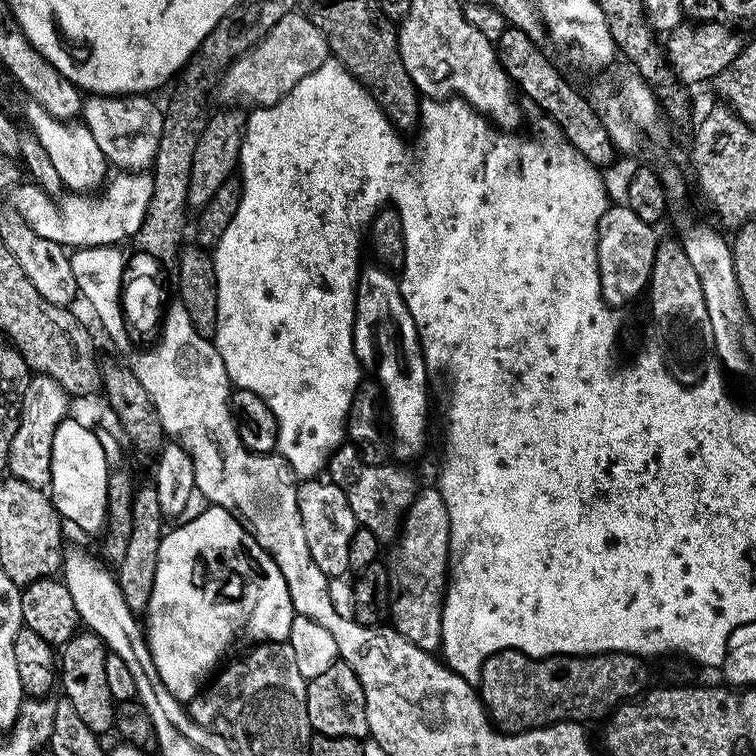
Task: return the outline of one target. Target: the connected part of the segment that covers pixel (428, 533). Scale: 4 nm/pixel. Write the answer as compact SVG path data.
M432 486L421 491L412 500L412 505L406 510L400 522L400 535L395 541L396 549L392 552L392 560L387 561L388 577L390 578L390 624L407 640L414 642L422 650L435 653L440 648L443 636L442 610L446 595L446 581L450 576L450 514L446 510L446 502L442 498L439 487Z

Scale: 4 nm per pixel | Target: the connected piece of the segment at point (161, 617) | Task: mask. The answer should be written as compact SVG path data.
M209 506L192 521L180 522L176 526L173 532L168 530L163 533L158 546L153 589L142 624L146 629L154 666L158 668L158 678L162 678L166 690L170 690L174 698L187 702L193 700L213 679L214 673L221 667L220 659L239 640L287 641L294 613L282 570L278 570L270 554L258 546L256 539L228 509Z

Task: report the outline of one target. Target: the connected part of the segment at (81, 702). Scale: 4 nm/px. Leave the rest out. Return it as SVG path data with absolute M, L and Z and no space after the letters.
M81 630L59 649L58 652L58 684L64 692L63 699L74 706L74 711L82 718L92 732L111 733L116 722L116 704L110 694L109 683L106 682L106 660L109 651L94 633Z

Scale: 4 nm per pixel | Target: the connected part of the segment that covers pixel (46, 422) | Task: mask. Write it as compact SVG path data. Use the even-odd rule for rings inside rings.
M33 375L26 386L24 401L20 407L20 421L18 430L14 430L14 442L10 442L10 454L8 455L8 472L11 479L21 480L35 488L47 489L52 482L50 474L50 458L54 444L54 430L69 415L68 393L54 382L49 376Z

